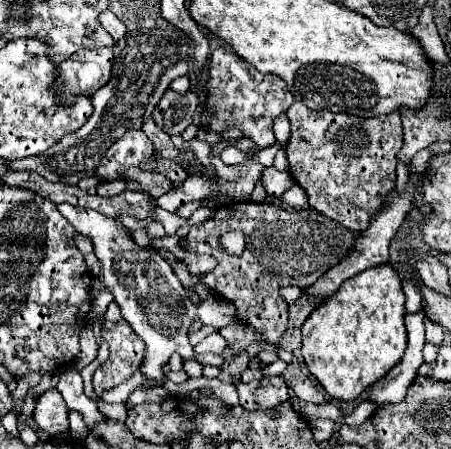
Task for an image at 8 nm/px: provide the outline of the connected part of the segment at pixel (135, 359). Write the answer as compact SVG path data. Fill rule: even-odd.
M125 320L103 322L101 336L109 344L111 354L107 362L95 370L93 388L97 396L129 380L145 356L145 344L137 338L137 334L133 334L133 328Z

